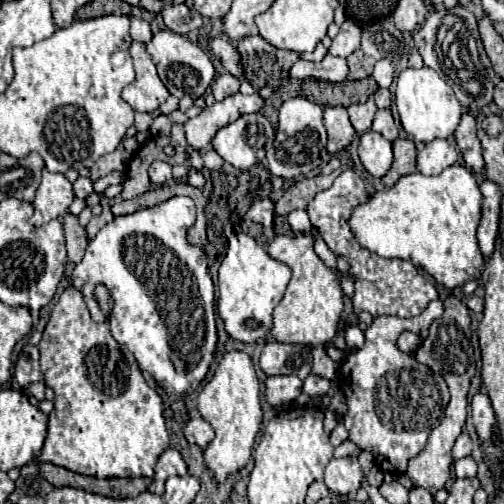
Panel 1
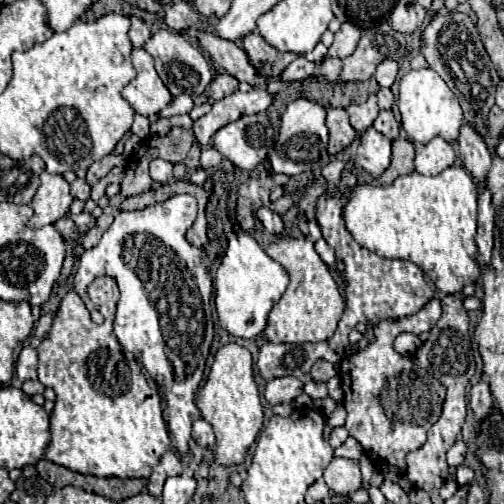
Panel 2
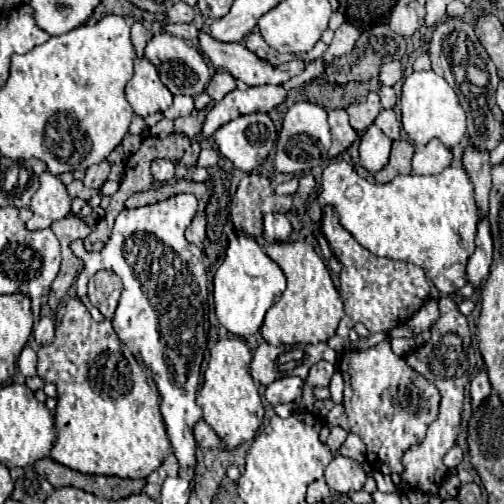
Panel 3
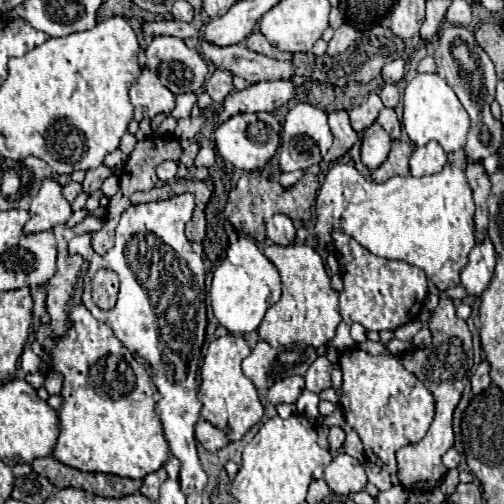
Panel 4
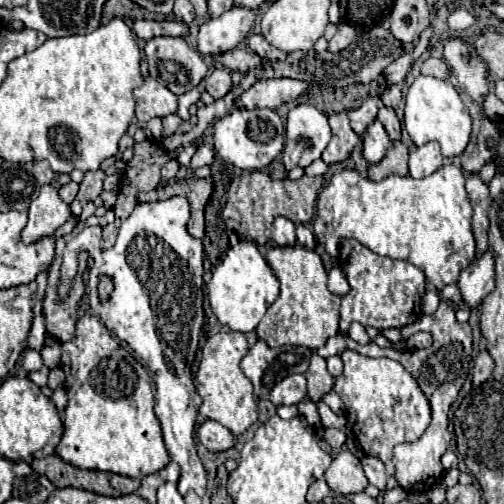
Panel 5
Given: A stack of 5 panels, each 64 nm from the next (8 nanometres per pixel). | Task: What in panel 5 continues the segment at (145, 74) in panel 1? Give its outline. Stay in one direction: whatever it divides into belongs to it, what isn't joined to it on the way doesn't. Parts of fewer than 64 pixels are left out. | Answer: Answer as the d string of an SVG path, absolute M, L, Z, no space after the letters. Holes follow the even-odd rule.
M152 76L144 78L144 84L134 90L136 100L136 118L144 124L154 116L174 114L178 108L178 96L172 94L166 86L162 86Z

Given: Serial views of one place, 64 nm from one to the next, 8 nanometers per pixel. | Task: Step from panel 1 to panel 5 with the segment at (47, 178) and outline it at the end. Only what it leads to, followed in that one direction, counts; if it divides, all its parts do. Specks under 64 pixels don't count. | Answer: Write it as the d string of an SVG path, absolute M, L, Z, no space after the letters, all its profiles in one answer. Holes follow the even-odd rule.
M42 186L38 198L34 198L28 208L28 224L22 230L24 244L30 244L40 236L52 236L70 216L70 206L58 196L56 186Z

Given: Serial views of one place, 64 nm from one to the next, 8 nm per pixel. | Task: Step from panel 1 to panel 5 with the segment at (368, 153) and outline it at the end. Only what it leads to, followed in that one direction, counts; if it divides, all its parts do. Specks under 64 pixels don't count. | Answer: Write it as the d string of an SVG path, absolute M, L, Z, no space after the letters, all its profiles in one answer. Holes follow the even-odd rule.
M378 120L366 128L366 132L362 134L362 142L364 142L364 158L368 160L368 164L378 164L392 144L384 126Z

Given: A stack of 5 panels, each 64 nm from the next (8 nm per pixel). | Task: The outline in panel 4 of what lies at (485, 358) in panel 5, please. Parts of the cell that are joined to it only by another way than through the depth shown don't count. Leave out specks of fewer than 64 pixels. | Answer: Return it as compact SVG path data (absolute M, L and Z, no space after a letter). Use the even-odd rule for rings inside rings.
M480 362L480 366L476 368L474 376L472 376L472 392L478 396L484 390L490 388L490 376L488 376L488 362Z

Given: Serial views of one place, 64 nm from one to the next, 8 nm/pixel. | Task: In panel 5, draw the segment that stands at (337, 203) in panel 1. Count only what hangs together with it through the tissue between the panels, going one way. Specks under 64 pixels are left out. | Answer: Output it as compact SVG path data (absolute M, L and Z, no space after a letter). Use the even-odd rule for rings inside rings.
M352 238L342 240L338 264L350 284L350 292L342 296L340 308L342 334L348 332L352 322L360 322L366 328L372 326L384 330L402 328L406 324L416 322L422 316L422 296L426 292L426 278L420 268L404 260L382 258Z

